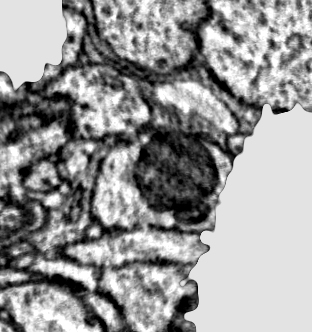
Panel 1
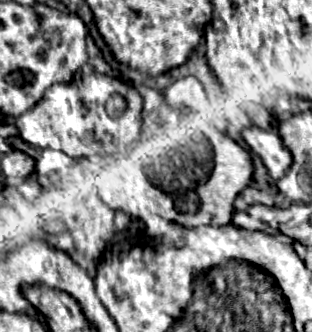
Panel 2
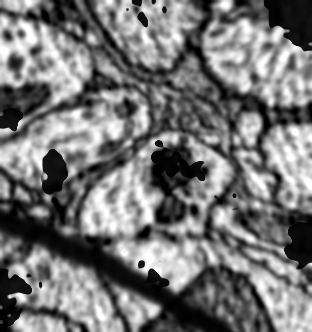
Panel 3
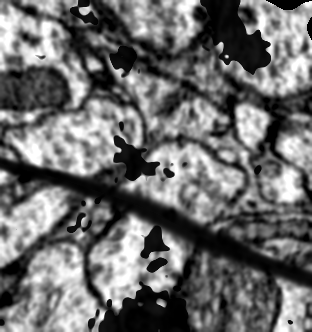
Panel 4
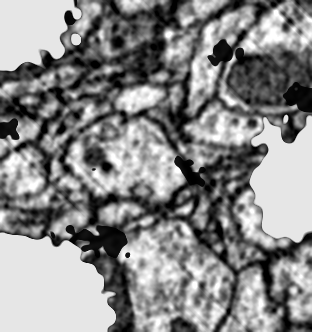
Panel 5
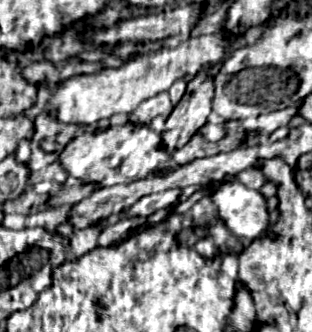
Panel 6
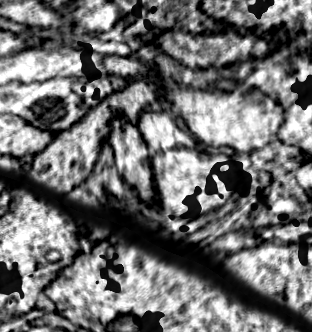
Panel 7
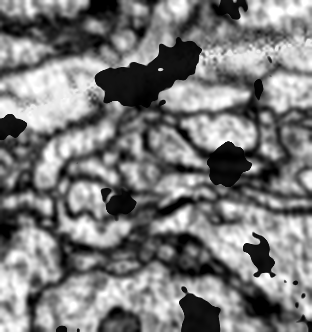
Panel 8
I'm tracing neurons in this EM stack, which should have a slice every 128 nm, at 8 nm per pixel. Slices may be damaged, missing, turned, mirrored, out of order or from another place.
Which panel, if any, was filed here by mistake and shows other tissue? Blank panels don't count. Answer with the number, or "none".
none

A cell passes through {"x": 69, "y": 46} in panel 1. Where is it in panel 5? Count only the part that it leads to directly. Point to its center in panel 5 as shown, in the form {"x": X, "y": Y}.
{"x": 301, "y": 45}

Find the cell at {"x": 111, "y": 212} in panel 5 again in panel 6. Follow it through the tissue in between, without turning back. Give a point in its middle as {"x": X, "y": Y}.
{"x": 148, "y": 204}

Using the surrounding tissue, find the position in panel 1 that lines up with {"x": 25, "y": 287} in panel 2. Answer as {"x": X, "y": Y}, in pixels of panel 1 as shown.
{"x": 11, "y": 298}

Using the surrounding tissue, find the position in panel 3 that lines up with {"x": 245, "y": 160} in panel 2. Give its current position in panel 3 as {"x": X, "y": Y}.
{"x": 223, "y": 169}

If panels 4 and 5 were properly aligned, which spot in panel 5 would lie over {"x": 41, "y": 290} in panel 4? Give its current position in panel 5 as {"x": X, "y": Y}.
{"x": 272, "y": 296}

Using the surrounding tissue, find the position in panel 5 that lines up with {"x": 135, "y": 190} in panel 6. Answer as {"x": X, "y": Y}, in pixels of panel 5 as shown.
{"x": 139, "y": 189}

